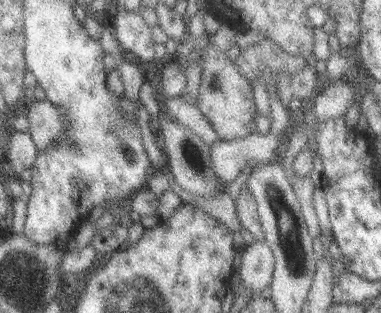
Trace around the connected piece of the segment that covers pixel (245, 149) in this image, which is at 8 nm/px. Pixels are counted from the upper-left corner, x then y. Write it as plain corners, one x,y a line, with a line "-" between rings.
270,130
264,135
254,132
244,138
216,142
209,147
214,175
220,183
230,183
245,166
255,167
276,161
278,147
282,144
286,143
280,143

